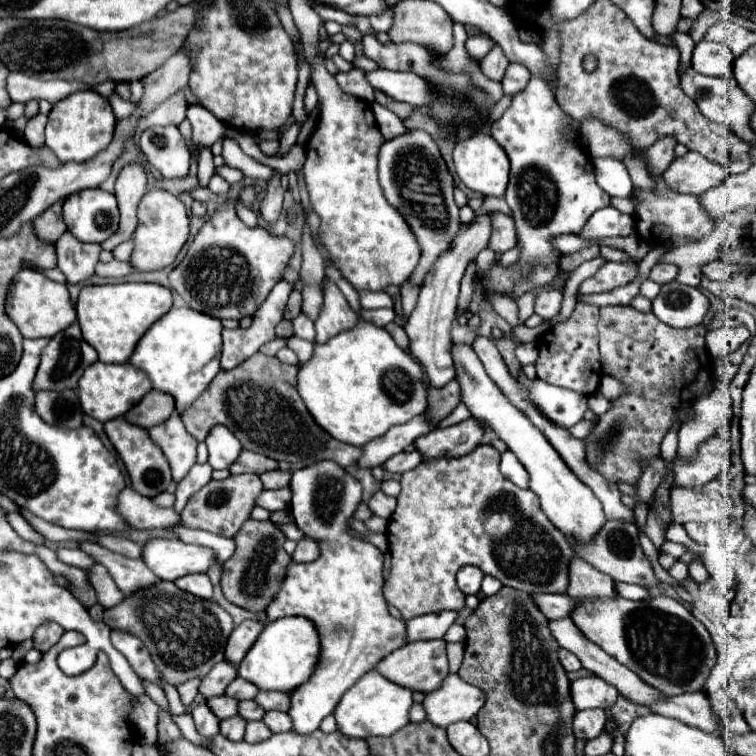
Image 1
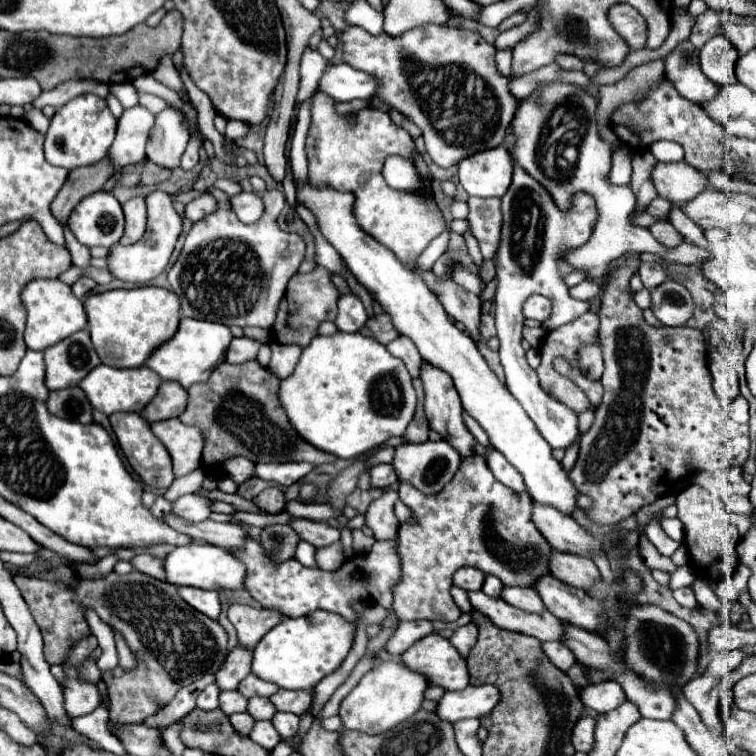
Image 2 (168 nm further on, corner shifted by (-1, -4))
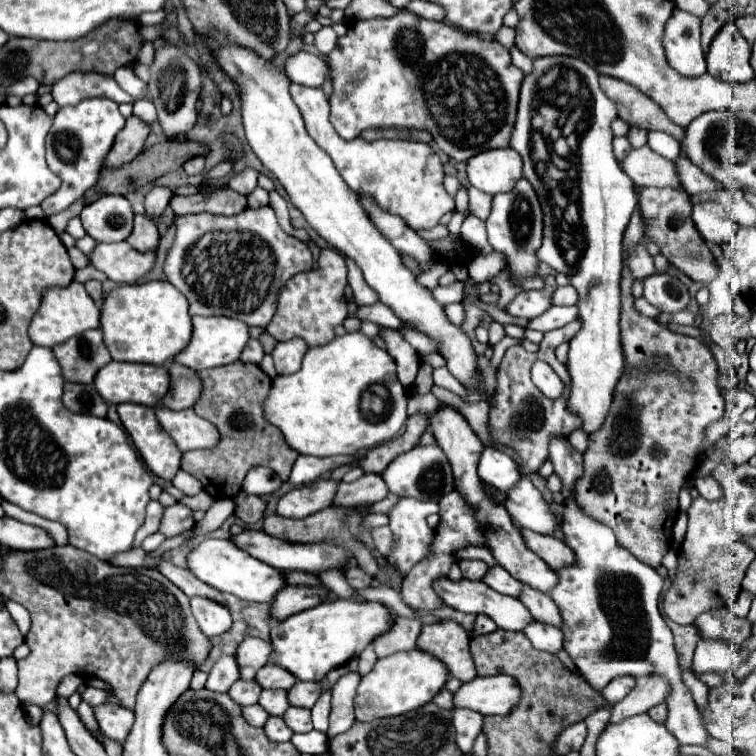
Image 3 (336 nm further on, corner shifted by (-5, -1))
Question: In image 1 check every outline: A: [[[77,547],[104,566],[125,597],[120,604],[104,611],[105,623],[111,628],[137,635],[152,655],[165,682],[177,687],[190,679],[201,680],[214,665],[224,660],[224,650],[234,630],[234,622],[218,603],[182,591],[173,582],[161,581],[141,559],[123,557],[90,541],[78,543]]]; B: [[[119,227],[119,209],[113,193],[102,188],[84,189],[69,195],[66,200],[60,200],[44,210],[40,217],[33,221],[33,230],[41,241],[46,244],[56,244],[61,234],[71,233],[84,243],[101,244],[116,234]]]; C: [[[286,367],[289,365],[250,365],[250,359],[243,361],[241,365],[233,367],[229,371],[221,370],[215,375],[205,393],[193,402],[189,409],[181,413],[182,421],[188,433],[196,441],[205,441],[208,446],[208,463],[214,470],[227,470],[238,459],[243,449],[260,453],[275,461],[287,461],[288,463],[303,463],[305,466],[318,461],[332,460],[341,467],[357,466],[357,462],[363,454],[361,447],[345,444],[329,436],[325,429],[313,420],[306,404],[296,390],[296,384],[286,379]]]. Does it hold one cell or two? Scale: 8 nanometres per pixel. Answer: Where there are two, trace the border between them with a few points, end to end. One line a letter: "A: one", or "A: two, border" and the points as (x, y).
A: two, border (161, 581), (140, 588), (125, 598)
B: two, border (64, 200), (61, 212), (67, 231)
C: two, border (205, 440), (209, 429), (214, 424), (221, 423), (243, 447)

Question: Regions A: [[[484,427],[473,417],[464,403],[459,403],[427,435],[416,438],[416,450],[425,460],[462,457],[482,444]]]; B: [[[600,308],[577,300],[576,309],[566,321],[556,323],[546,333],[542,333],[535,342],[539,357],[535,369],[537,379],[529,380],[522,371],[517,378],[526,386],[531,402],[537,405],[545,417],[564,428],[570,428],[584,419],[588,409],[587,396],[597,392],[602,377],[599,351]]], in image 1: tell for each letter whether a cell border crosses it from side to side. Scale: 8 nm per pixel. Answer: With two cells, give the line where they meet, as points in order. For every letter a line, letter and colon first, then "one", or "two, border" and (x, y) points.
A: two, border (471, 416), (448, 426), (437, 427)
B: two, border (537, 378), (552, 385), (564, 386), (586, 396)

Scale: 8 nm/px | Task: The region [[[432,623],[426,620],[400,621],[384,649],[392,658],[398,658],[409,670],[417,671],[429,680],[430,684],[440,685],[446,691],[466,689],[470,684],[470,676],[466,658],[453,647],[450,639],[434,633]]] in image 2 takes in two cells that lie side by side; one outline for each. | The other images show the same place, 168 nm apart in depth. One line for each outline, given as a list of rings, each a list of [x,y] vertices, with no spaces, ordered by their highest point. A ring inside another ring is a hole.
[[[426,620],[400,621],[396,630],[392,632],[391,638],[385,643],[384,649],[392,658],[398,658],[410,649],[412,645],[434,633],[432,623]]]
[[[436,632],[416,641],[398,660],[446,691],[466,689],[470,684],[466,658],[453,647],[450,639]]]

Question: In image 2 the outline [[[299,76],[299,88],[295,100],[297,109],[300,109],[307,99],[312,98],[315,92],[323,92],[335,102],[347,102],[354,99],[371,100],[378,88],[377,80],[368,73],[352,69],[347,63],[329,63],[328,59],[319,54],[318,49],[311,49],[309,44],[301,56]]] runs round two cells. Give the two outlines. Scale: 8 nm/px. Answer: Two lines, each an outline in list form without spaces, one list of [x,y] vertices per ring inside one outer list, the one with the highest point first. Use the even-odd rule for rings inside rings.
[[[309,44],[301,56],[301,64],[299,68],[299,88],[295,100],[295,106],[300,109],[303,102],[312,98],[312,94],[318,92],[317,84],[323,71],[327,69],[328,59],[324,59],[319,54],[318,49],[311,49]]]
[[[329,63],[318,81],[317,90],[335,102],[371,100],[377,92],[377,80],[368,73],[352,69],[347,63]]]

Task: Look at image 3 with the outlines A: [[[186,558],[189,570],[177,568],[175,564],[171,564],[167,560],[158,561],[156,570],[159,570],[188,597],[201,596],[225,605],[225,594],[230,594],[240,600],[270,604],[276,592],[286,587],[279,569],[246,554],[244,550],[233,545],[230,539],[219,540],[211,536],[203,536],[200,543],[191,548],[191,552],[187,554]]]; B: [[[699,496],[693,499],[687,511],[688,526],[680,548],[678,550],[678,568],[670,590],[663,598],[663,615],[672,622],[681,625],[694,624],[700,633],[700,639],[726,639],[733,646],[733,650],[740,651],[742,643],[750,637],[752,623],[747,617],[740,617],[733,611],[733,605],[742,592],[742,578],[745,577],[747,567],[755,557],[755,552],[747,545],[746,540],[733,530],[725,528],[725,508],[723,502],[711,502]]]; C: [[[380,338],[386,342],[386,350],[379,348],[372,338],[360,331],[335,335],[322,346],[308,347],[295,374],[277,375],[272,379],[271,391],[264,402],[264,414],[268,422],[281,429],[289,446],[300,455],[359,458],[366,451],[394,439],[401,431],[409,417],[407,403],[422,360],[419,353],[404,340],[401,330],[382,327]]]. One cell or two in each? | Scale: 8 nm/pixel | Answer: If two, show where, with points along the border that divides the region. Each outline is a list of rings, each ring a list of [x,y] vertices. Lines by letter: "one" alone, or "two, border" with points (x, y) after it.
A: two, border (189, 570), (194, 577), (224, 594)
B: two, border (731, 607), (722, 606), (704, 610), (694, 620), (694, 623)
C: two, border (386, 348), (386, 351), (396, 364), (396, 375), (410, 390)

